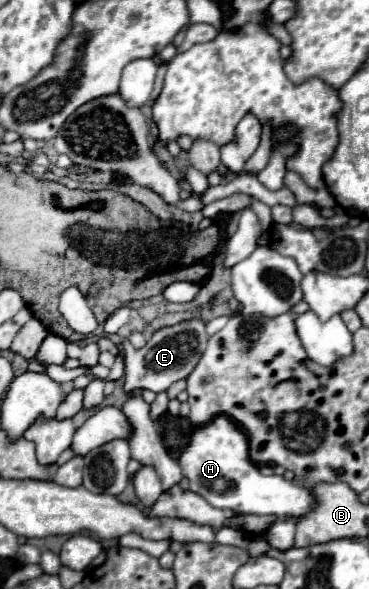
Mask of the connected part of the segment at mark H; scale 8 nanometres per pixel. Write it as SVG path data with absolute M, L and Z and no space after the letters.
M222 414L192 434L190 444L178 462L182 474L190 480L190 490L206 498L214 508L234 510L238 514L276 516L278 520L300 520L318 506L318 498L310 484L296 478L288 480L276 474L261 474L259 466L252 464L248 458L248 440L244 432Z

